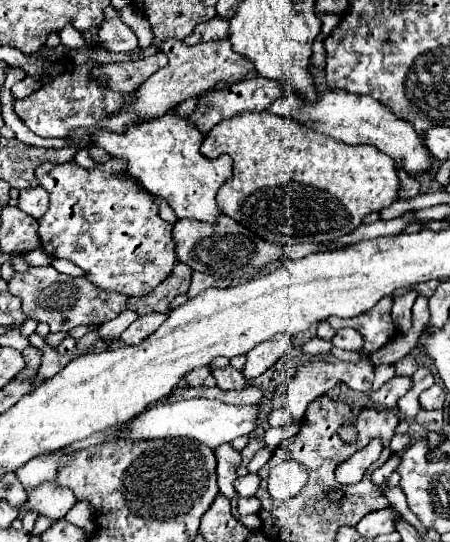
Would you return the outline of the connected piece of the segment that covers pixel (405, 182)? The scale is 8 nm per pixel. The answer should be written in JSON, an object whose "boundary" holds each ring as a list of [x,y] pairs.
{"boundary":[[[398,166],[398,180],[400,180],[398,200],[412,200],[420,194],[420,180],[402,166]]]}

